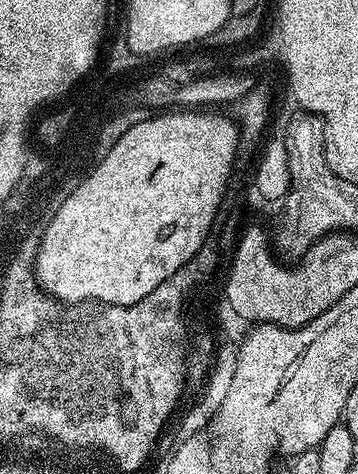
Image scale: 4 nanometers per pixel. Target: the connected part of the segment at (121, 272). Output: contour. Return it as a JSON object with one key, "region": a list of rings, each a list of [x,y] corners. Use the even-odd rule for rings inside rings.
{"region":[[[169,114],[168,120],[152,120],[151,122],[138,122],[136,128],[130,129],[128,136],[120,139],[120,144],[114,145],[114,151],[106,154],[106,159],[98,162],[96,176],[88,180],[80,188],[80,192],[75,192],[72,200],[64,203],[64,208],[60,208],[52,216],[50,226],[46,226],[44,237],[40,243],[40,249],[36,255],[36,279],[41,288],[54,300],[66,303],[82,303],[84,301],[96,301],[104,304],[117,304],[126,306],[134,302],[142,302],[150,290],[161,283],[166,282],[186,262],[198,254],[198,250],[206,242],[208,236],[213,231],[212,223],[221,215],[221,210],[216,207],[218,190],[224,182],[224,176],[220,165],[223,165],[226,158],[230,156],[232,148],[235,148],[235,133],[228,123],[216,120],[214,114]]]}

